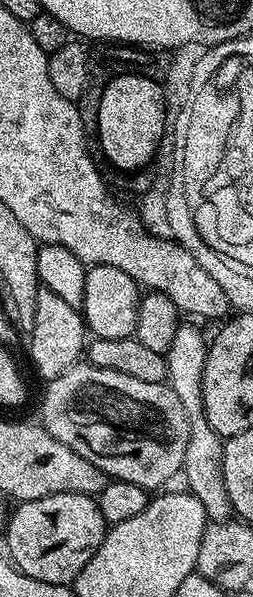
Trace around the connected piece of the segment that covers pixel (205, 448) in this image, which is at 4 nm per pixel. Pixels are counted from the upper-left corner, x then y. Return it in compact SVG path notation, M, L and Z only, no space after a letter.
M187 323L180 324L177 335L173 335L173 343L165 354L167 358L167 381L171 390L181 399L181 407L185 407L185 413L189 415L189 447L185 447L185 463L181 473L187 476L186 488L201 499L201 503L207 511L208 518L225 519L232 514L229 495L225 491L225 479L223 478L223 443L224 438L219 436L203 414L203 372L205 371L205 359L207 358L208 342Z

